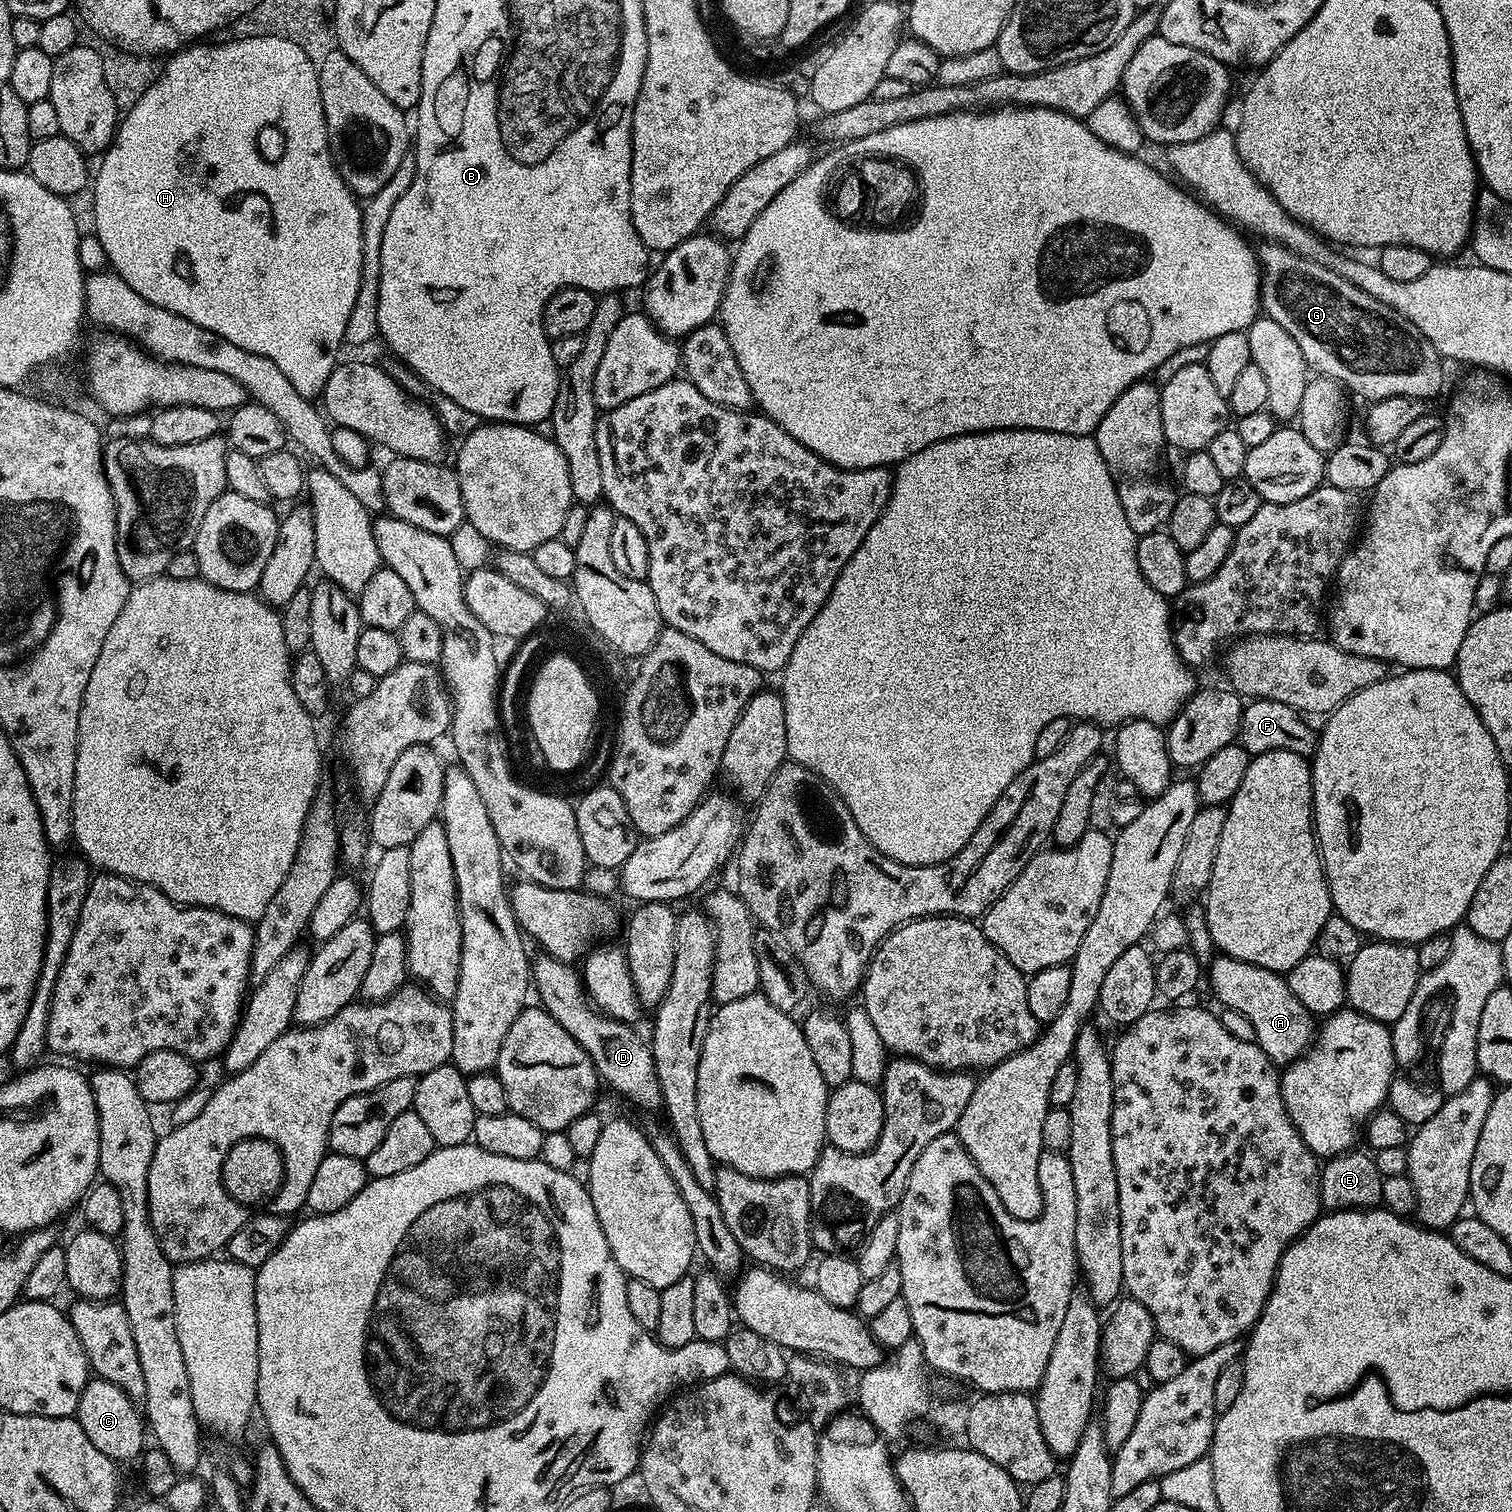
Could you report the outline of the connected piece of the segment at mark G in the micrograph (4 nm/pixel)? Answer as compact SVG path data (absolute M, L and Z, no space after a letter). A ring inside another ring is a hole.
M1261 243L1258 259L1263 315L1286 329L1321 377L1336 380L1349 393L1357 392L1368 402L1391 396L1427 401L1428 396L1439 394L1445 367L1441 354L1402 314L1378 298L1370 298L1366 290L1358 290L1334 270L1318 266L1318 262L1310 262L1310 258L1302 258L1280 244Z

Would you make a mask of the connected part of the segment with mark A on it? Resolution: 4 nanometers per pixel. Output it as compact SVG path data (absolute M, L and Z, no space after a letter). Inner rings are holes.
M1220 954L1213 959L1206 976L1212 979L1212 992L1221 1000L1224 1008L1238 1011L1250 1020L1254 1026L1256 1043L1272 1059L1273 1064L1293 1064L1312 1047L1318 1032L1317 1021L1306 1010L1306 1006L1294 998L1294 990L1290 990L1287 979L1281 973Z

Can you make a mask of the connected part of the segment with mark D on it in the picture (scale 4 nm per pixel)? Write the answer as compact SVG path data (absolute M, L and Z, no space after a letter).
M547 954L537 957L530 964L530 984L535 999L537 996L540 999L537 1000L539 1007L545 1008L554 1022L558 1022L558 1026L562 1026L566 1034L570 1034L570 1038L574 1038L578 1046L590 1054L597 1077L640 1108L663 1109L662 1090L658 1086L658 1074L649 1041L645 1037L643 1040L633 1025L605 1016L599 1008L593 1006L584 990L581 973L577 969L575 972L572 969L575 967L569 961L556 960Z

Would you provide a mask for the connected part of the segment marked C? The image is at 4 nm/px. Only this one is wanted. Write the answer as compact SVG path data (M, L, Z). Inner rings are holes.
M99 1378L89 1379L88 1384L82 1390L82 1398L78 1400L74 1417L86 1430L86 1438L94 1442L97 1450L102 1450L106 1458L123 1462L132 1460L145 1451L144 1436L146 1440L146 1420L141 1409L131 1400L127 1394L114 1382L106 1382Z

